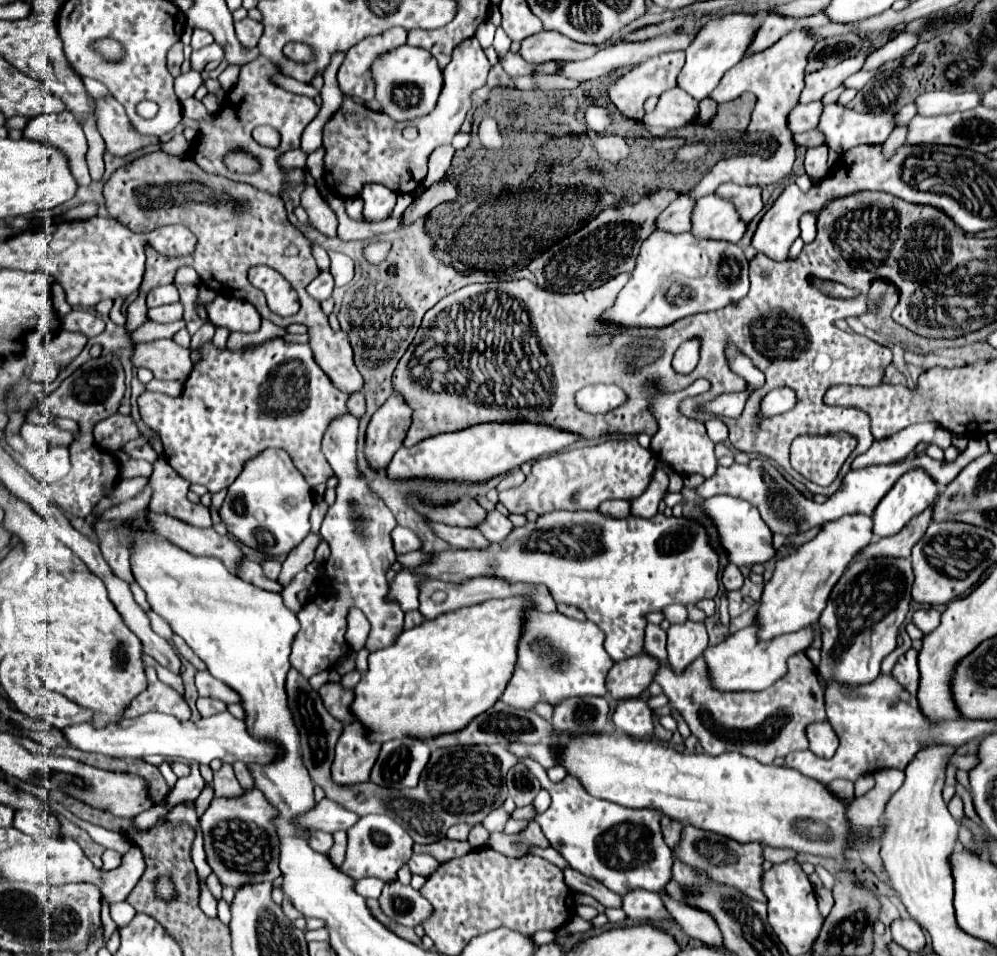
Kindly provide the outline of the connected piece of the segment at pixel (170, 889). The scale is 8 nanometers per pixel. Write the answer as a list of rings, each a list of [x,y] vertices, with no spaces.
[[[158,877],[154,881],[154,891],[156,891],[156,897],[158,899],[164,899],[164,901],[172,901],[176,897],[176,889],[174,889],[174,883],[170,877]]]

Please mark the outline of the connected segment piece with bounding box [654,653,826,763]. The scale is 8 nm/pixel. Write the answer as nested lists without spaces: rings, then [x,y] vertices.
[[[804,653],[790,657],[788,675],[764,691],[716,691],[716,687],[708,683],[704,657],[690,663],[682,675],[676,675],[666,663],[662,663],[654,681],[662,685],[664,695],[682,713],[684,721],[688,721],[690,731],[698,737],[708,755],[738,751],[760,763],[774,763],[774,759],[786,757],[792,751],[808,749],[806,725],[826,721],[824,691],[816,667]]]

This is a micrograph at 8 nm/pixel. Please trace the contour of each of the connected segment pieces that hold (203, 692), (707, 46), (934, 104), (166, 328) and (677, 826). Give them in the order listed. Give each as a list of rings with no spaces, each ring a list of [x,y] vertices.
[[[200,671],[196,675],[196,687],[200,697],[212,697],[212,699],[220,699],[226,705],[230,703],[242,703],[240,695],[236,695],[236,691],[232,691],[226,683],[214,679],[208,671]]]
[[[728,13],[724,17],[714,17],[706,21],[698,33],[694,35],[692,43],[686,47],[686,65],[678,77],[678,87],[690,93],[696,101],[702,101],[712,95],[714,87],[720,83],[724,73],[742,61],[748,47],[754,41],[754,35],[760,27],[758,15],[748,13]]]
[[[932,91],[916,99],[920,115],[944,115],[954,111],[968,111],[980,105],[980,93],[954,93],[954,91]]]
[[[146,319],[138,329],[134,329],[130,333],[130,339],[134,343],[146,343],[146,341],[156,341],[156,339],[162,339],[162,337],[172,337],[178,329],[184,327],[184,319],[180,321],[174,321],[174,323],[156,323],[152,319]]]
[[[662,817],[662,821],[660,821],[660,829],[662,829],[662,835],[664,835],[664,843],[670,847],[670,851],[674,851],[674,849],[678,847],[678,843],[680,843],[684,825],[682,825],[680,821]]]

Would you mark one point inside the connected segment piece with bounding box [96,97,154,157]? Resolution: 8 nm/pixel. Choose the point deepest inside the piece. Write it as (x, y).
(121, 139)

